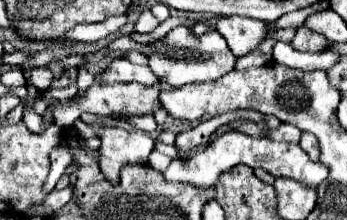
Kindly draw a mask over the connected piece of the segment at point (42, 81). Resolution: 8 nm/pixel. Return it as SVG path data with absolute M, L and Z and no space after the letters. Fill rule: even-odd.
M44 66L24 70L24 76L26 76L26 80L28 80L28 82L32 82L40 92L44 92L44 90L52 84L52 74L46 74Z

